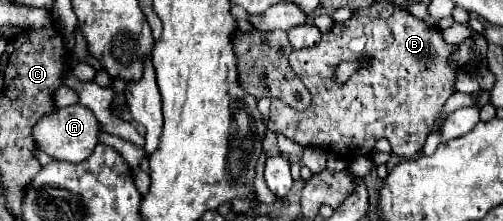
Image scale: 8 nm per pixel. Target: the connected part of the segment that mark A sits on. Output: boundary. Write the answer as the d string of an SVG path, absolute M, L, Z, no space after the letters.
M71 105L71 107L55 109L49 115L43 115L41 121L37 121L37 125L33 127L33 139L39 145L39 149L51 155L53 159L67 161L67 163L81 163L83 159L89 157L93 145L97 145L99 129L101 129L99 121L87 107Z

